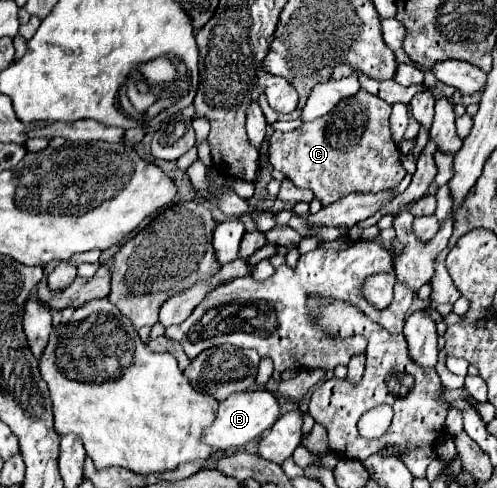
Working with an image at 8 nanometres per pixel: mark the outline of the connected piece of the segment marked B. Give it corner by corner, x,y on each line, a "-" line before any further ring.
254,390
254,392
236,392
236,394
230,394
226,400
220,402
212,426
208,426
204,430
204,434
202,434
202,442
208,444
208,446
212,446
214,450
220,450
220,452
238,450
240,446
252,442
264,430
268,430
278,420
278,416
280,416
278,400
268,390

